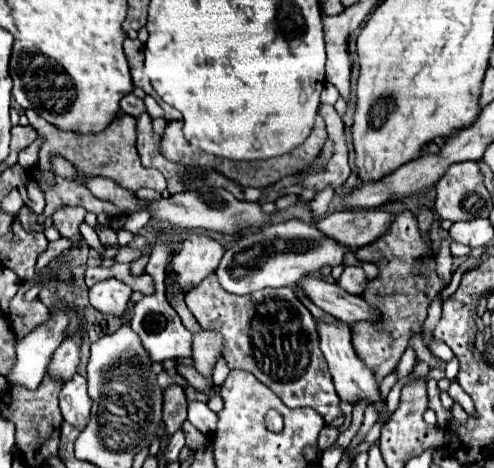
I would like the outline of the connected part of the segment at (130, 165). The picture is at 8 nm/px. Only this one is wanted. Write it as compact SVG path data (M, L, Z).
M26 111L26 117L30 119L30 125L36 129L38 135L46 137L46 139L58 139L60 141L44 141L40 145L40 153L38 153L38 169L42 171L52 171L52 163L50 159L54 155L60 155L64 159L68 159L76 171L80 171L84 177L108 177L112 181L116 181L120 187L136 193L142 187L154 189L158 193L162 193L166 189L166 179L162 177L160 171L156 169L144 169L136 151L136 119L130 115L118 115L112 125L108 125L102 133L90 133L90 135L80 135L80 133L66 133L60 129L54 129L54 125L50 125L48 121L42 121L42 117L38 117L38 113L34 111Z

